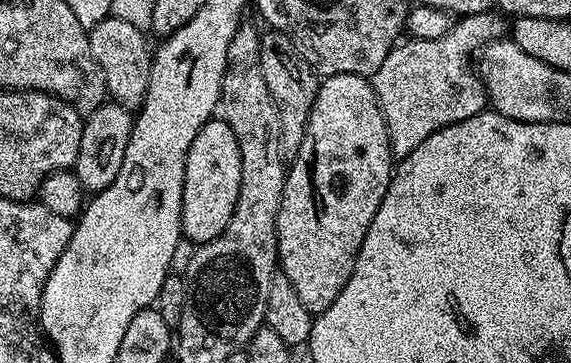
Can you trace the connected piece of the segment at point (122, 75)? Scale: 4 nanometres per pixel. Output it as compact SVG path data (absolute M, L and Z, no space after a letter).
M116 18L100 21L88 32L90 37L90 52L98 63L98 68L106 78L106 89L113 102L121 103L127 109L137 109L142 105L142 99L148 89L148 73L152 47L146 44L143 28L128 25L128 21Z

